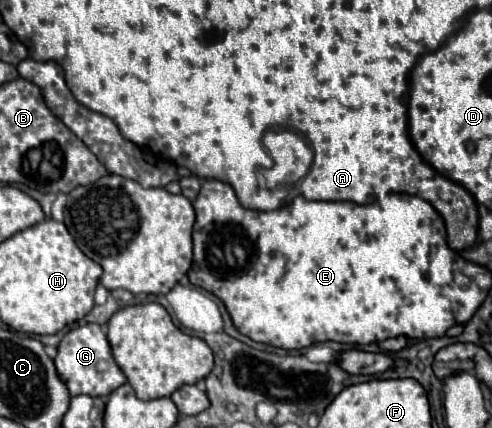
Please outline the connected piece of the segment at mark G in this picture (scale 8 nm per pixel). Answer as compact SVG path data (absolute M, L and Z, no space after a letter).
M87 323L70 330L60 346L58 346L58 356L54 358L56 372L64 380L66 388L70 390L70 396L78 394L88 394L88 396L108 396L112 390L122 386L126 382L126 376L118 368L105 329L95 323Z

